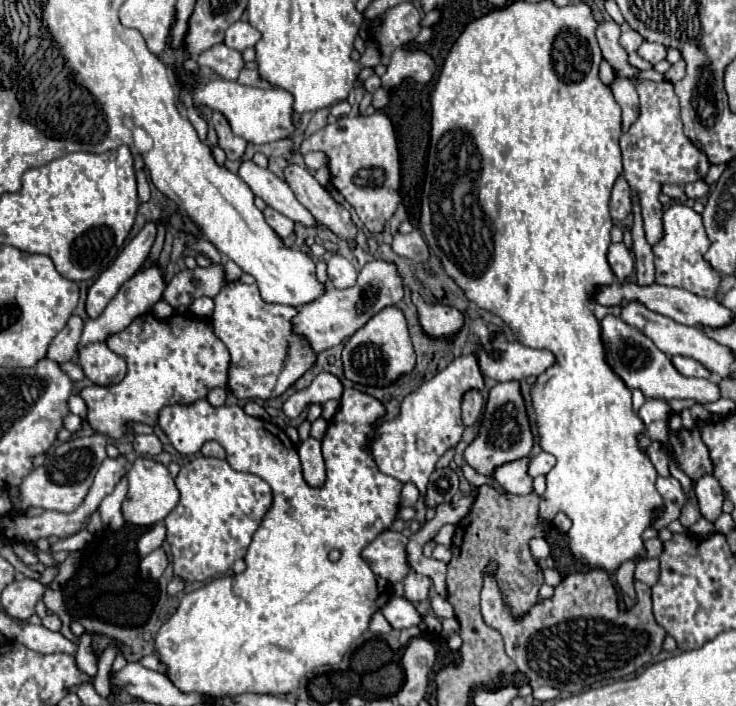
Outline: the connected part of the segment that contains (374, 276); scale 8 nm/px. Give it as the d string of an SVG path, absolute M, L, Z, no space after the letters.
M370 260L360 270L358 282L352 288L348 290L328 288L328 292L320 296L320 300L314 300L312 304L304 304L304 308L298 308L298 316L292 320L294 332L304 336L310 342L312 350L318 354L350 338L374 314L378 314L386 306L396 306L402 300L402 296L404 296L404 282L396 264L384 260Z

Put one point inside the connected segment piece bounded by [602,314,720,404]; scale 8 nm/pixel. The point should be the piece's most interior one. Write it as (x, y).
(635, 359)

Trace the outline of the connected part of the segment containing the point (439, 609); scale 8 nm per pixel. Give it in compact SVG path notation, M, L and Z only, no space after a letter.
M434 596L434 598L432 598L432 610L434 610L434 614L436 614L438 618L450 618L450 616L454 616L450 604L448 604L444 598L440 598L440 596Z

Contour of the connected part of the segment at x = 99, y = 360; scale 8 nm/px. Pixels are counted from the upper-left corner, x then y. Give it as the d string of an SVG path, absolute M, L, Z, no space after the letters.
M104 342L88 344L78 352L78 364L82 366L86 378L98 386L112 386L122 382L126 376L126 360L112 352Z

